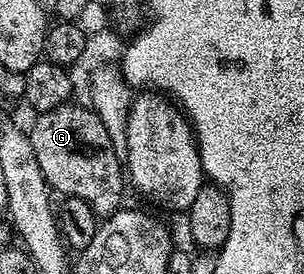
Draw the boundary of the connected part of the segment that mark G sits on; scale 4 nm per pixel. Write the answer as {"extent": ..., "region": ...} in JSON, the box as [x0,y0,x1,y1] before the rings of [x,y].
{"extent":[29,104,124,219],"region":[[[75,104],[58,105],[34,118],[35,126],[29,129],[33,152],[56,194],[83,199],[99,219],[110,217],[124,204],[121,158],[115,154],[109,134],[94,110],[86,104]]]}

